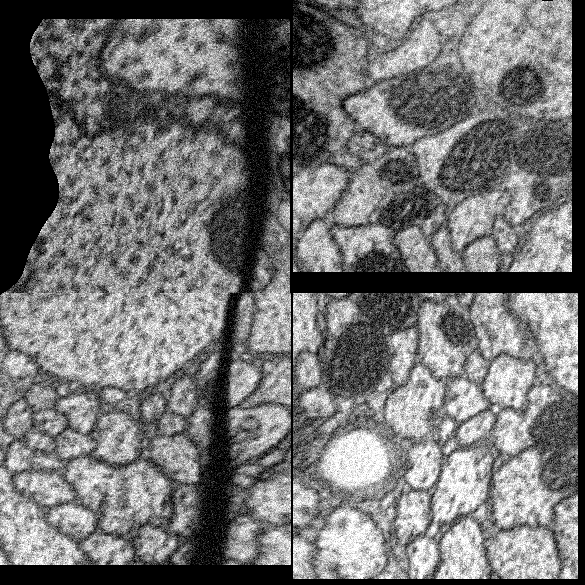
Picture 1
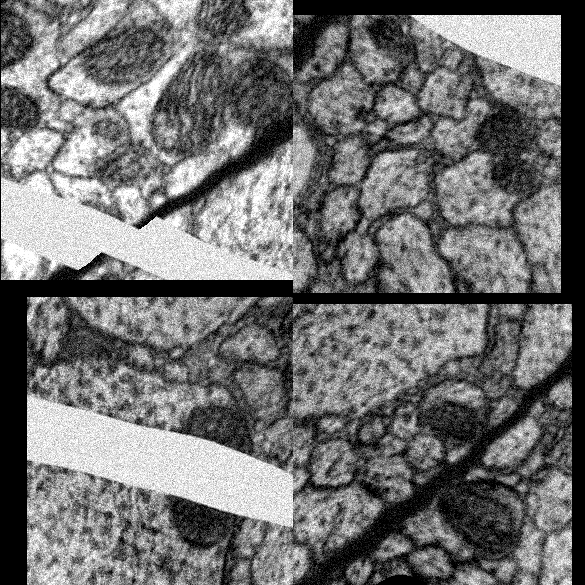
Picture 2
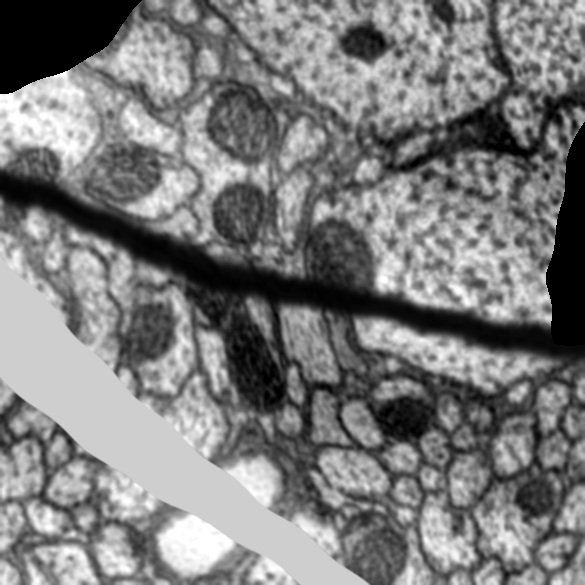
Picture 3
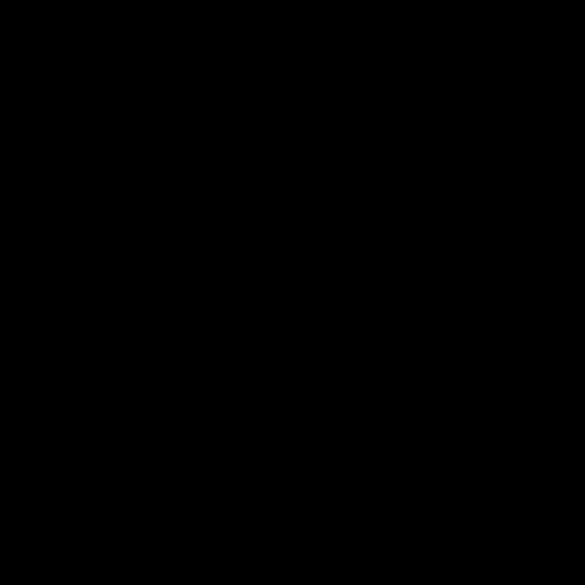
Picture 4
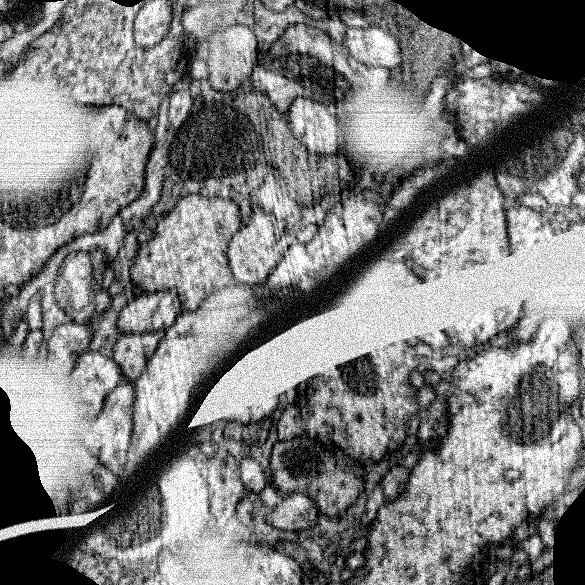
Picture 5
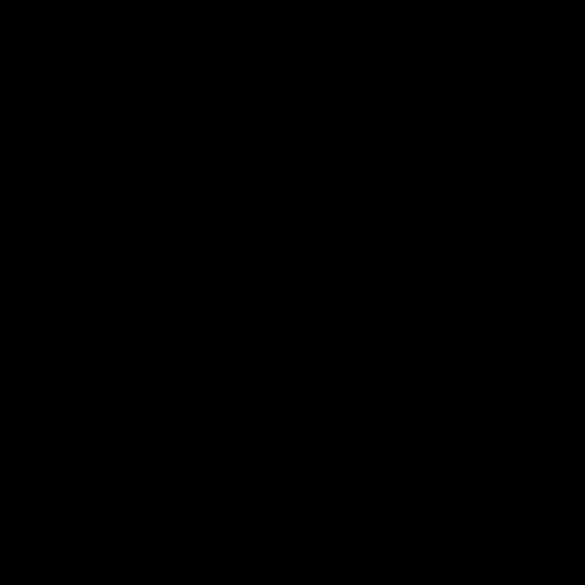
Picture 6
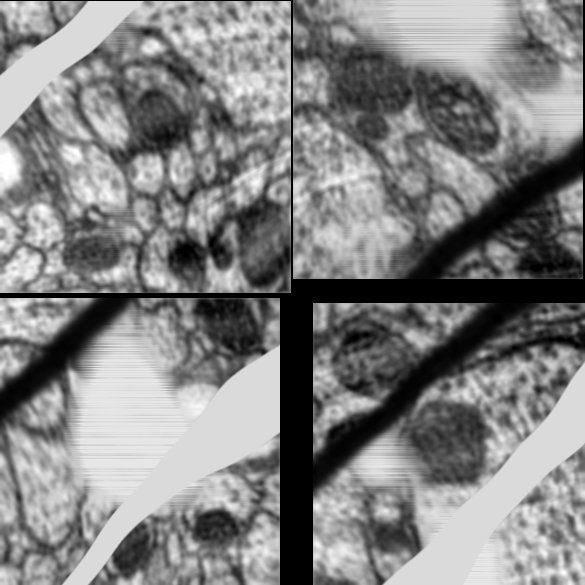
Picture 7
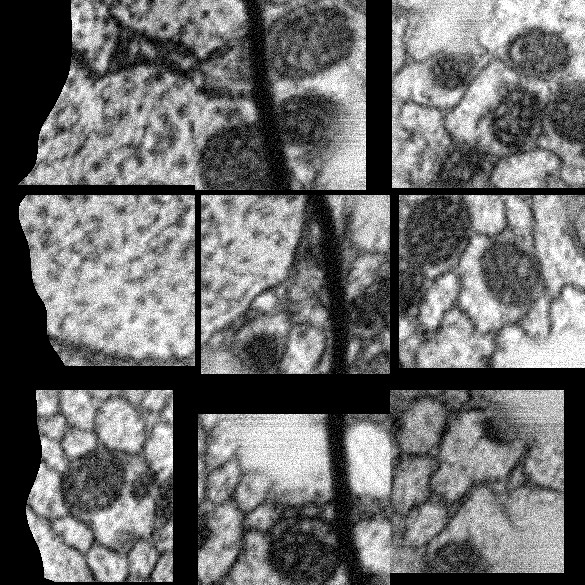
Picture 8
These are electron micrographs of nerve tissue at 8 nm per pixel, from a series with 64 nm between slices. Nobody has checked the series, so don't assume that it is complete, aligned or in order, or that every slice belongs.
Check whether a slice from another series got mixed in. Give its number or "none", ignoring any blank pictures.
5

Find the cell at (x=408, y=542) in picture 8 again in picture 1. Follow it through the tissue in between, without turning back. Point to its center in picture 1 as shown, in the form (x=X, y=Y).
(x=423, y=556)

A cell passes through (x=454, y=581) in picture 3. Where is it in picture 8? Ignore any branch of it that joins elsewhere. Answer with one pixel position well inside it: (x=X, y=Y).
(x=163, y=576)

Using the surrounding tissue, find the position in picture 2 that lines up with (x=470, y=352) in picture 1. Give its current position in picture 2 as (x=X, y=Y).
(x=407, y=65)

